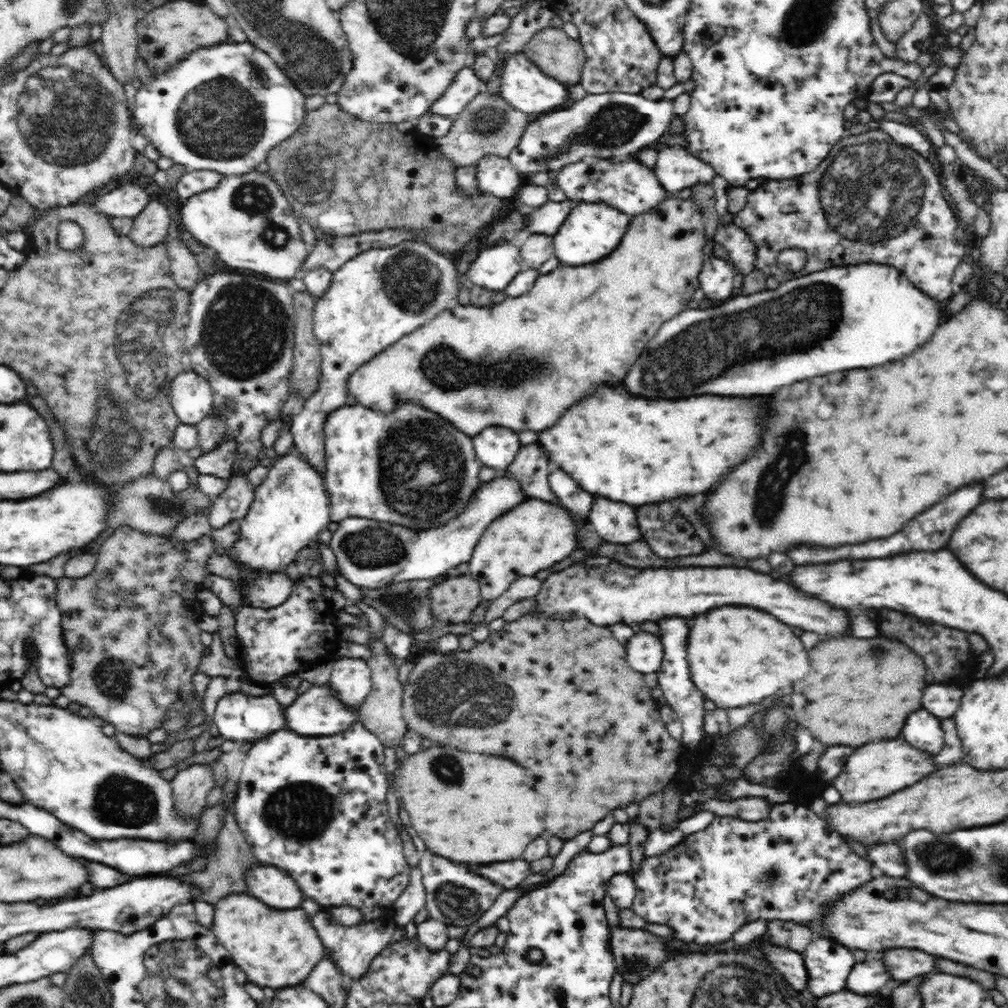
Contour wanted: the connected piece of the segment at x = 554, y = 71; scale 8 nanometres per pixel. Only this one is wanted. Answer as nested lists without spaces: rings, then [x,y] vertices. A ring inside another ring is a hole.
[[[561,28],[539,30],[523,49],[546,76],[558,82],[580,82],[580,72],[587,59],[584,49],[579,39],[566,35]]]

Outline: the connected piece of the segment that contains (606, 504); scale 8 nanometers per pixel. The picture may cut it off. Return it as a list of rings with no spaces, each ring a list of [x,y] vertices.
[[[596,496],[587,522],[606,543],[627,545],[642,540],[634,508]]]

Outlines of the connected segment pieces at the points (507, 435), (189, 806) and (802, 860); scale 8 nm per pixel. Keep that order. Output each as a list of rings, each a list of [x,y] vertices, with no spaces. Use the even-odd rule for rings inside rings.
[[[505,427],[482,430],[472,440],[478,460],[496,470],[510,466],[522,446],[518,433]]]
[[[194,764],[180,770],[171,780],[175,806],[184,815],[200,815],[207,809],[206,796],[216,787],[210,765]]]
[[[792,802],[774,804],[769,810],[769,815],[766,819],[755,822],[734,816],[717,816],[707,828],[686,835],[681,843],[670,848],[668,852],[664,852],[660,856],[648,857],[644,855],[639,869],[630,874],[637,890],[631,906],[631,909],[636,914],[639,914],[649,924],[665,924],[672,930],[672,938],[694,942],[702,946],[714,946],[732,939],[732,936],[742,926],[757,919],[767,922],[780,919],[780,921],[792,921],[796,924],[804,924],[804,926],[818,924],[821,921],[820,914],[826,914],[824,910],[828,910],[828,902],[836,902],[836,898],[840,898],[840,894],[848,894],[848,890],[856,890],[856,886],[864,886],[864,884],[872,882],[876,876],[880,875],[880,872],[878,872],[870,859],[860,857],[856,852],[852,851],[845,839],[833,832],[832,828],[829,828],[829,822],[826,819],[820,818],[819,815],[812,812],[808,807]]]

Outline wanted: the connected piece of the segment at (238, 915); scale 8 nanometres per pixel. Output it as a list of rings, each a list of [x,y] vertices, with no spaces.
[[[230,894],[214,904],[214,934],[230,952],[232,960],[246,972],[248,982],[260,988],[296,986],[308,978],[324,956],[324,944],[302,908],[272,910],[258,898],[246,894]]]

